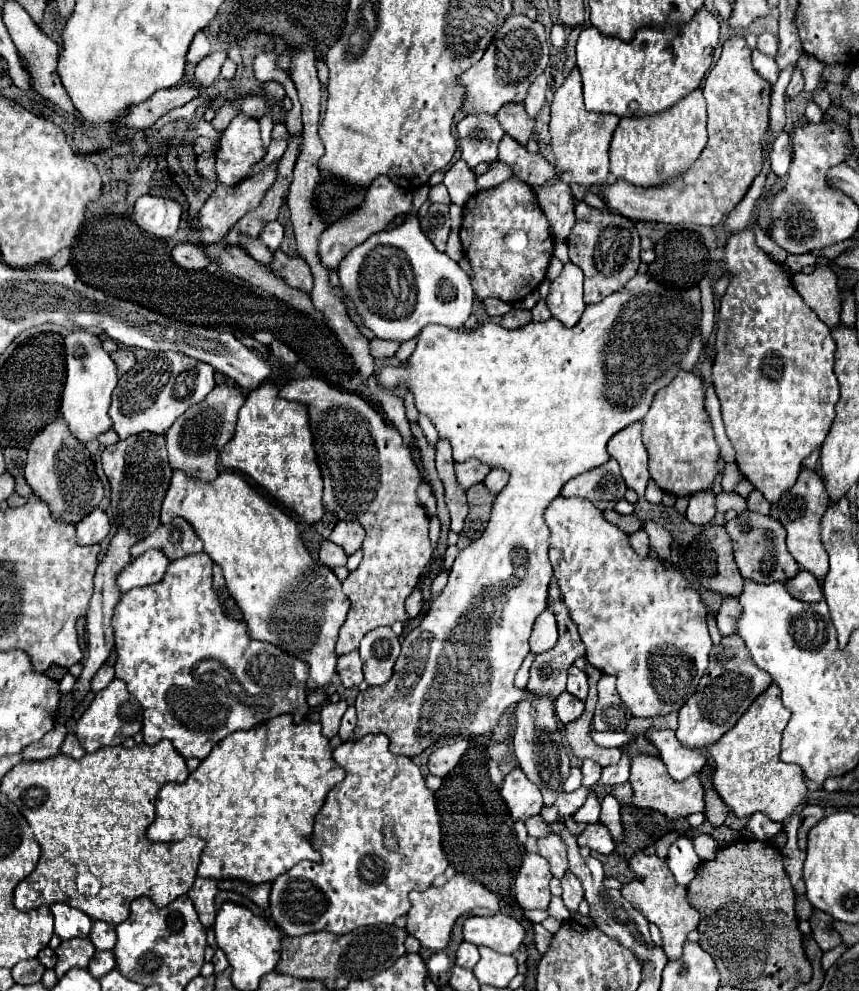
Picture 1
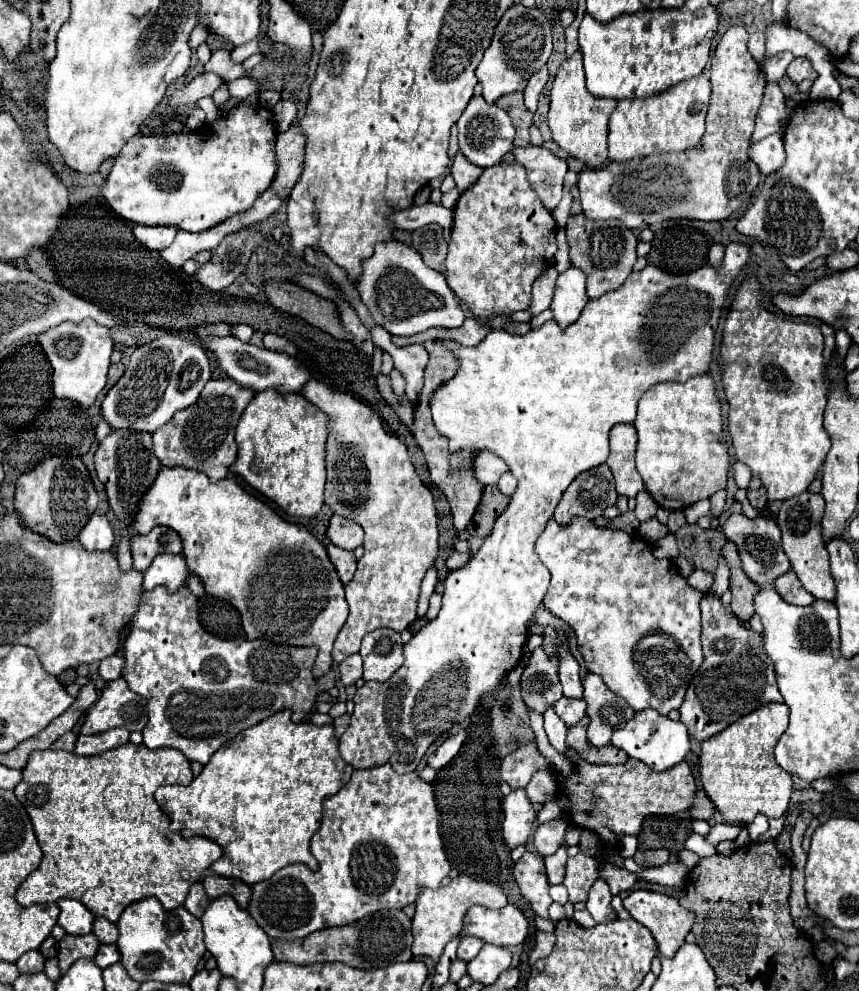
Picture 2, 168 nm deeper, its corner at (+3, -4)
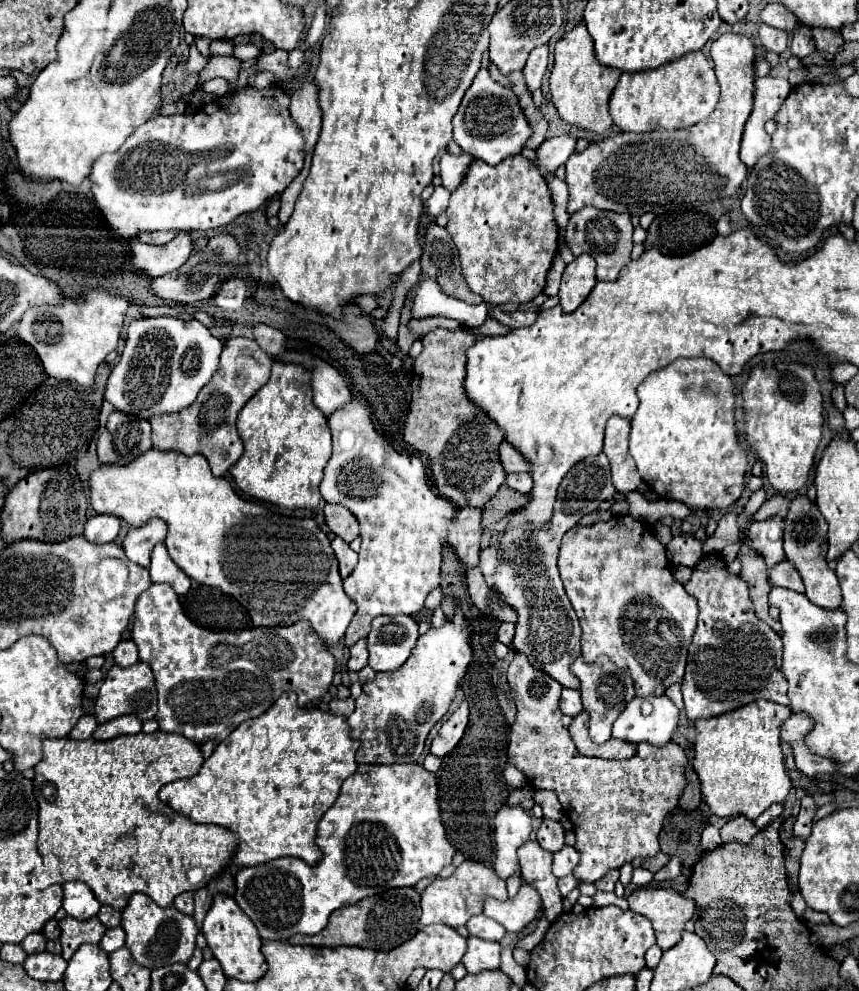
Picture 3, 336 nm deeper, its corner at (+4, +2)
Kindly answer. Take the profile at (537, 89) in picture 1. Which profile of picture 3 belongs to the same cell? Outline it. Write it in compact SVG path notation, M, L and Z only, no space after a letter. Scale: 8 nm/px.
M541 45L541 47L535 47L527 59L527 65L523 69L525 73L525 81L527 81L527 87L529 91L535 91L541 87L541 81L543 81L543 75L547 71L547 55L549 55L549 47L547 45Z

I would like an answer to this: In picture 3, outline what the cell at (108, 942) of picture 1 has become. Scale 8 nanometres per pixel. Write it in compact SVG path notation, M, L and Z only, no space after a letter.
M103 905L97 913L97 917L103 921L105 927L117 927L121 923L121 911L109 907L109 905Z

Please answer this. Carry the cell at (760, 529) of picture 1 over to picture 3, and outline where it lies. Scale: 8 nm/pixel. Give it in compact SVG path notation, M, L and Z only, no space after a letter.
M771 517L767 521L755 521L747 533L747 545L759 551L769 567L785 559L783 553L783 519Z

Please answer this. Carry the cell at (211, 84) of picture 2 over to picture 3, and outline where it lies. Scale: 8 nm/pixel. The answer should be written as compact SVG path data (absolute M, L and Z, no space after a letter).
M223 55L223 57L211 57L209 59L207 67L201 71L201 79L209 81L213 77L223 77L233 85L233 83L237 83L239 73L241 73L241 61L237 57Z

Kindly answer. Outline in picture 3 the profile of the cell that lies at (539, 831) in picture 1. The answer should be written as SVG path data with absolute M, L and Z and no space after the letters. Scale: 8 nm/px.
M543 819L539 831L537 831L537 841L543 849L555 853L559 849L563 849L563 827L559 821L553 821L553 819Z

